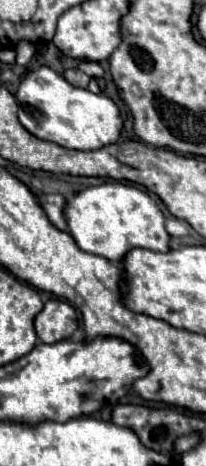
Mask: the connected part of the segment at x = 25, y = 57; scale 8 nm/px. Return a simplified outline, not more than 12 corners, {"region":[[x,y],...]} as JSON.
{"region":[[18,42],[22,66],[26,66],[38,52],[34,42]]}

